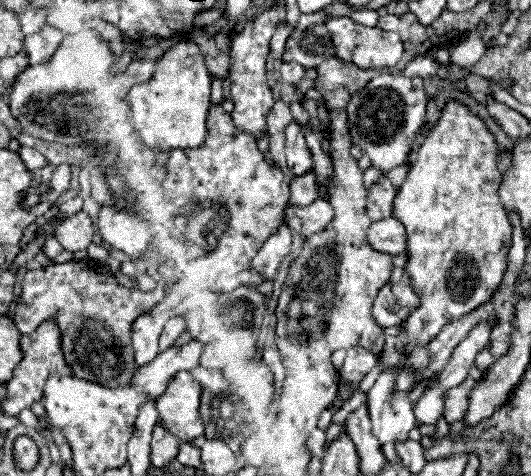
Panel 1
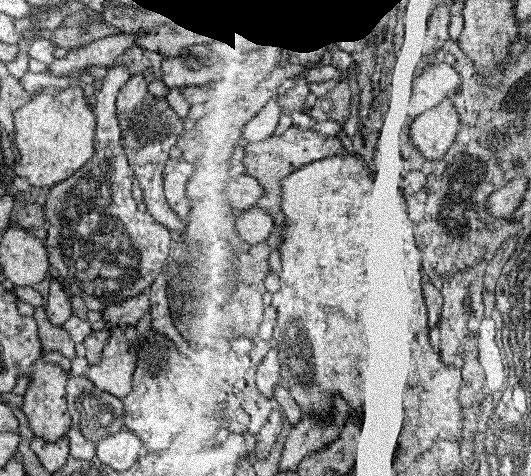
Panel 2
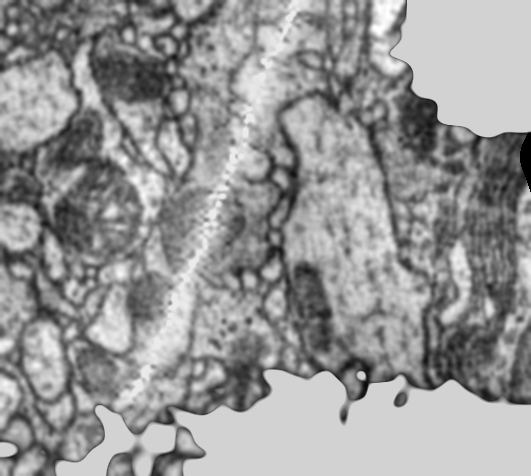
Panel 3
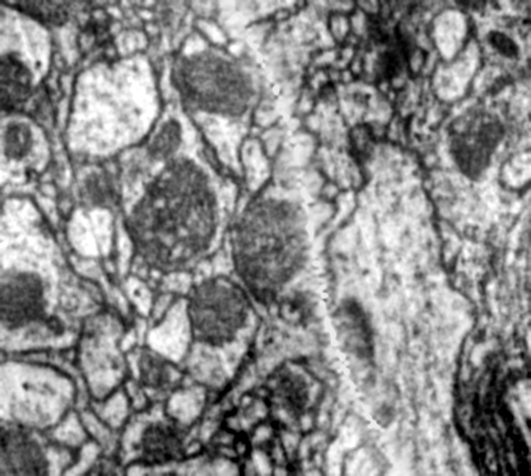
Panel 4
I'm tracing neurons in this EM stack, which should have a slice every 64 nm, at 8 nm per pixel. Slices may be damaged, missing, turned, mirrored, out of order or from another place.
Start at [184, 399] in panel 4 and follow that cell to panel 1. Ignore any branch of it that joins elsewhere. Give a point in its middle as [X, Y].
[219, 460]

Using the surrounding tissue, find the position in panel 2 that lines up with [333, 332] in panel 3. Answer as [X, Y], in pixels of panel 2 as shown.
[325, 399]

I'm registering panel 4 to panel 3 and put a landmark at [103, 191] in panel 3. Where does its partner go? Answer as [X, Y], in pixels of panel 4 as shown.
[179, 198]

